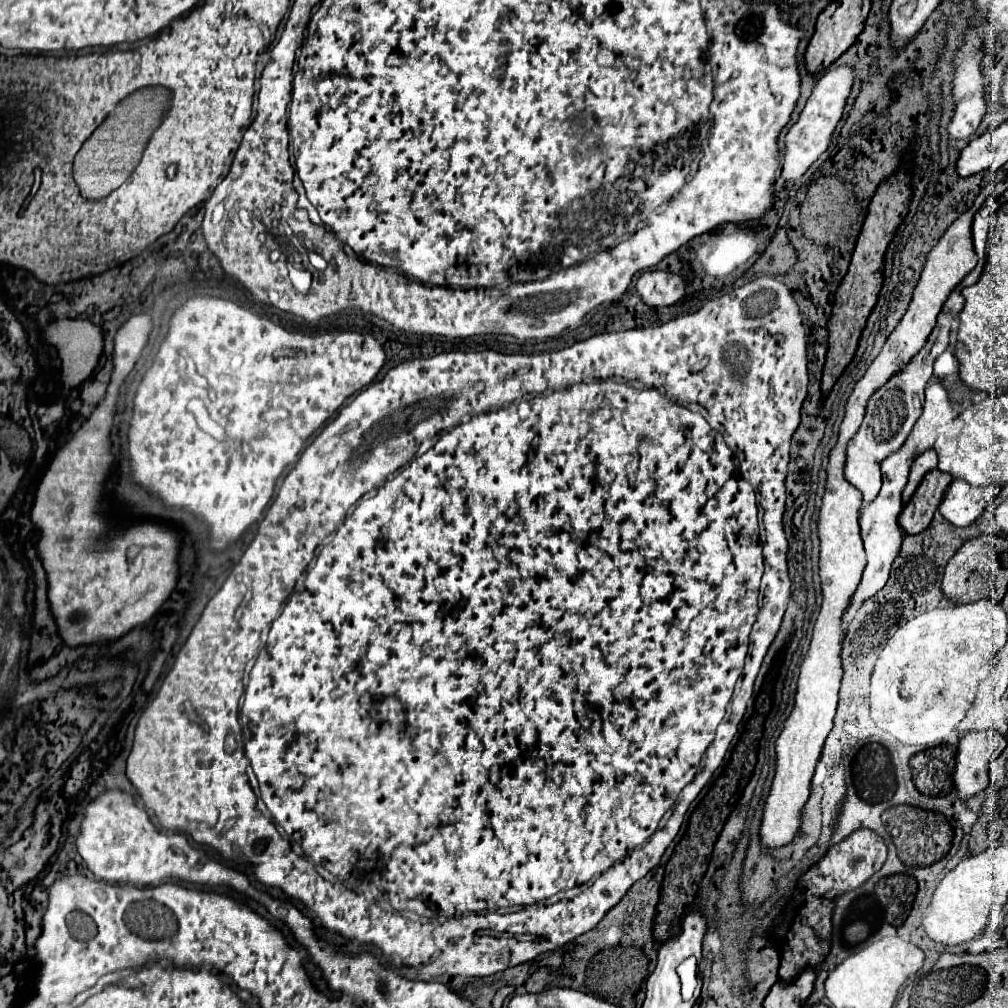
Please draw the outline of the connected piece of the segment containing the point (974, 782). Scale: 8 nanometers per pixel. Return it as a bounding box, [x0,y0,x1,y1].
[954,730,1006,798]

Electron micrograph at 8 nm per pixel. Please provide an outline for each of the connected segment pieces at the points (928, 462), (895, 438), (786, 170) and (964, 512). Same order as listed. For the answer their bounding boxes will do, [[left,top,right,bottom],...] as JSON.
[[902,450,938,502],[844,260,984,504],[782,64,854,178],[940,480,1000,528]]

